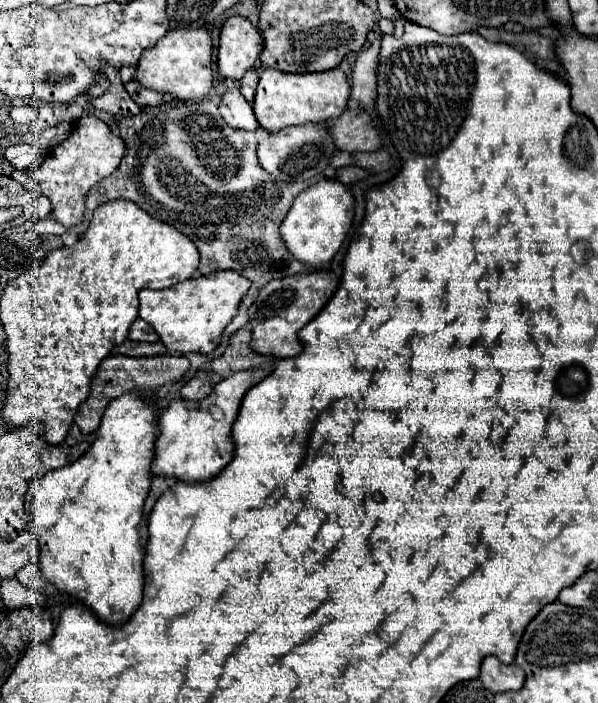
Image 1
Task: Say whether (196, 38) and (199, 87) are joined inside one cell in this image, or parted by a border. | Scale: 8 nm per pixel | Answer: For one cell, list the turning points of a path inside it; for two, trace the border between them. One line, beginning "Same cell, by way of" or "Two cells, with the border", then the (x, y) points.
Same cell, by way of (190, 74)

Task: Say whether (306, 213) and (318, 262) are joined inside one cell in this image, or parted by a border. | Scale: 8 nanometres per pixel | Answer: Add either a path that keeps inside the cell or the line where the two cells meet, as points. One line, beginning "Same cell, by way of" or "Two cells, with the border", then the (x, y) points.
Same cell, by way of (307, 232)

